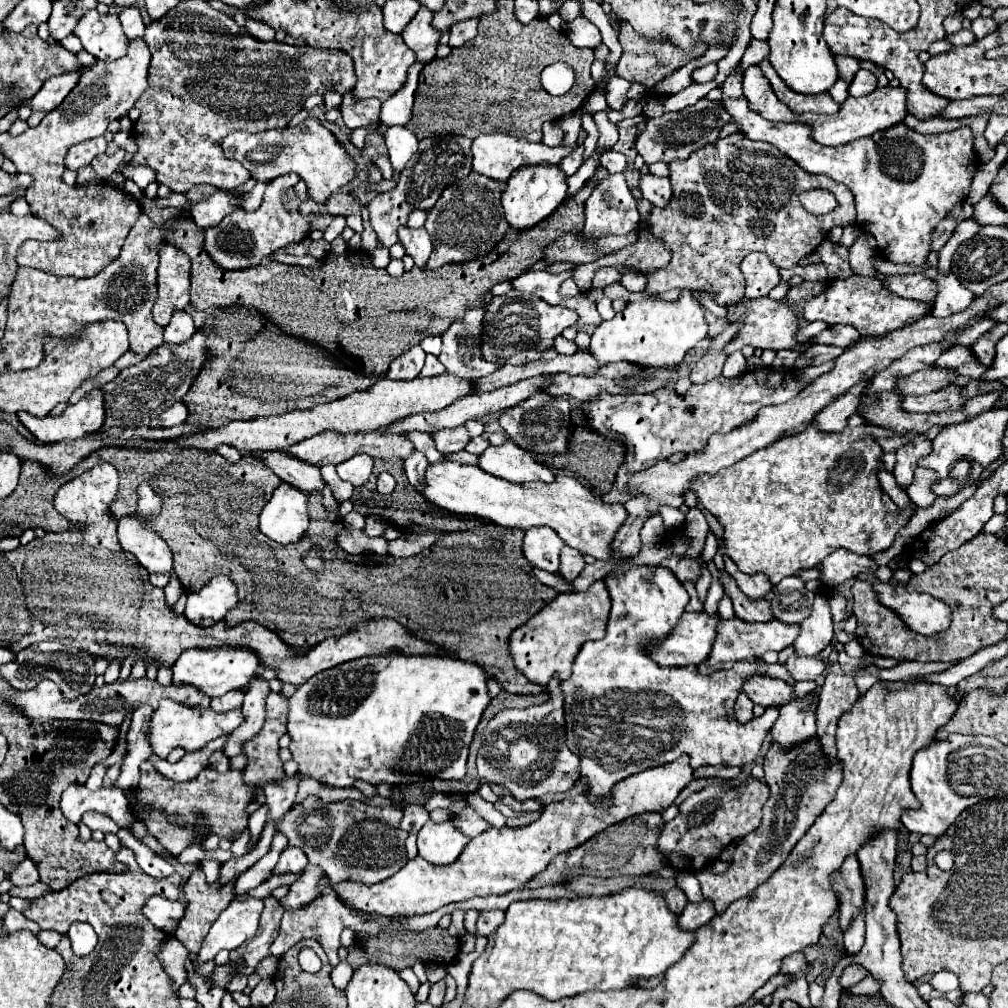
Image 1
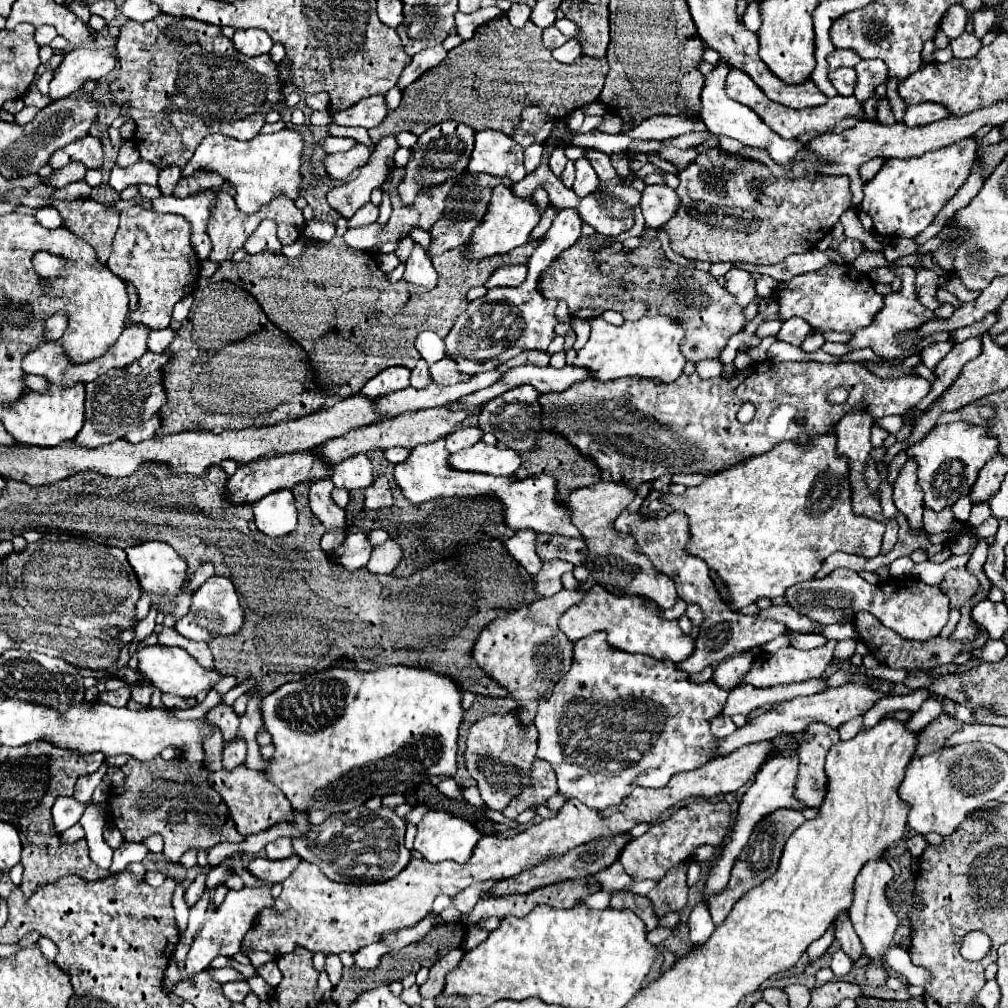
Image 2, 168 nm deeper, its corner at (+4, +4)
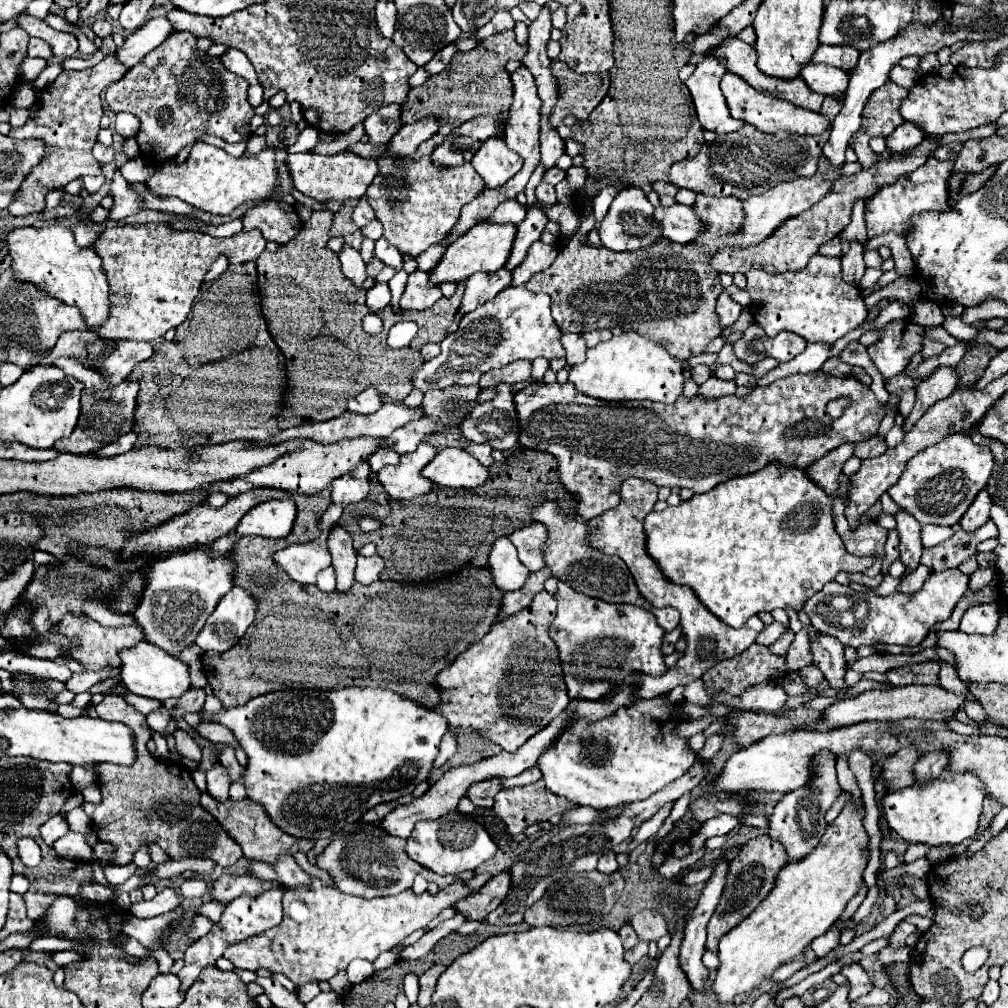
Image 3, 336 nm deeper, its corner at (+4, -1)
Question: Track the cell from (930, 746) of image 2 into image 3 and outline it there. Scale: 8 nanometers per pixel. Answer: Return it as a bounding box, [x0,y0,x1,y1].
[880,746,920,792]

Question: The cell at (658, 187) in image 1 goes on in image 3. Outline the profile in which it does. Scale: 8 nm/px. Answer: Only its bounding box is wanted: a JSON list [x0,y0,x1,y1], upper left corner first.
[654,204,706,244]

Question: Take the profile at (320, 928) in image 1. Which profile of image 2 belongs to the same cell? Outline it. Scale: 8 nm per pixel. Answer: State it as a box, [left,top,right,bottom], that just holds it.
[316,969,333,1001]

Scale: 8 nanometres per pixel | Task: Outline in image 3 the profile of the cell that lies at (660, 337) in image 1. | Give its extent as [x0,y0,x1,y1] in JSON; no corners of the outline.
[568,332,684,404]

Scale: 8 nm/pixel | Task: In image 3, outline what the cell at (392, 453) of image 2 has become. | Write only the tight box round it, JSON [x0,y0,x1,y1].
[368,448,400,472]

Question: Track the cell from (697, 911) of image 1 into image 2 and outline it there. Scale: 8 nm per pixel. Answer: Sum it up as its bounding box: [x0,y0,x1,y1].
[648,927,678,945]

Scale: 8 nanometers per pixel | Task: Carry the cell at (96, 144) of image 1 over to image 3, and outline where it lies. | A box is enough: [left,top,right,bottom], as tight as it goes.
[8,54,128,216]

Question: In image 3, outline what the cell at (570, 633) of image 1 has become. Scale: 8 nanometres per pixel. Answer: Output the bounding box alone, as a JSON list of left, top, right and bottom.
[434,590,570,752]

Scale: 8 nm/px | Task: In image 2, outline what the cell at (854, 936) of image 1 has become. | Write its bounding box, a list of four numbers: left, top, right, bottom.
[830,949,852,975]

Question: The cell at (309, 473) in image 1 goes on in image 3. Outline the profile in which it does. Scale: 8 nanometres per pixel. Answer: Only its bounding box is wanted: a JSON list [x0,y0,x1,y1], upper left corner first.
[328,526,356,592]

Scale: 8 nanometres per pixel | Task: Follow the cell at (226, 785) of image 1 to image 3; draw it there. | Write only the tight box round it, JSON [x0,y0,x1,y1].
[82,694,242,866]

